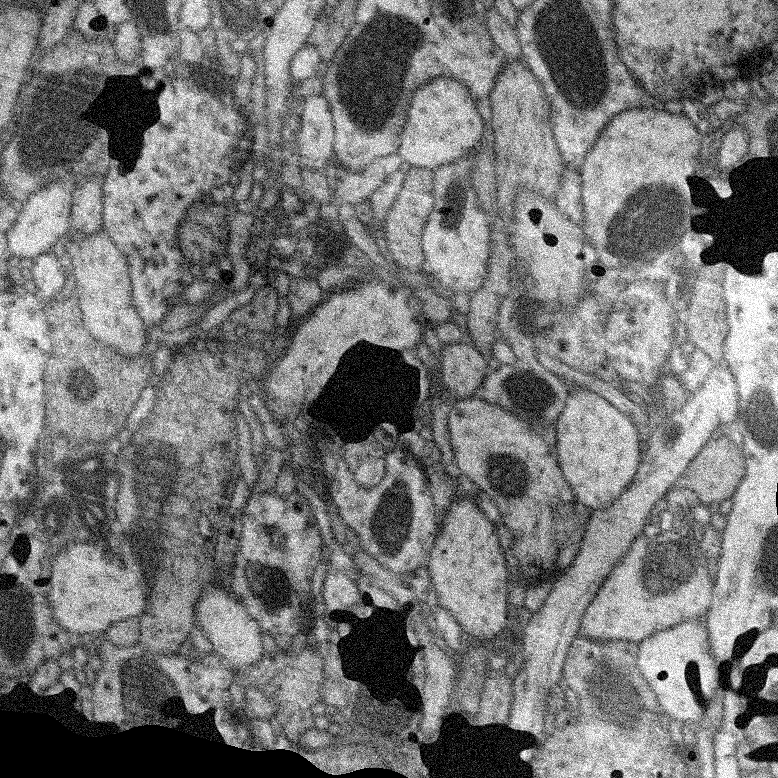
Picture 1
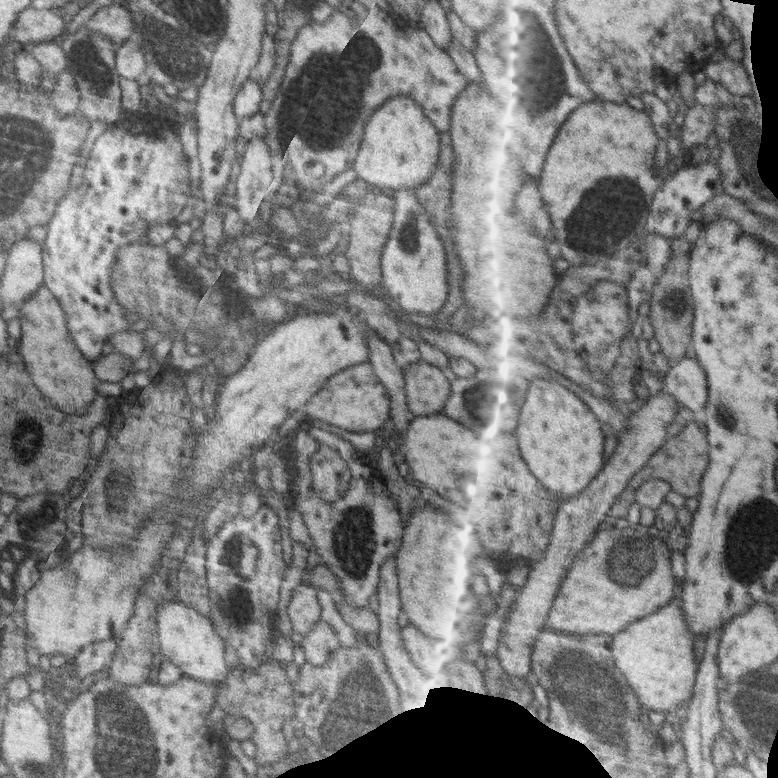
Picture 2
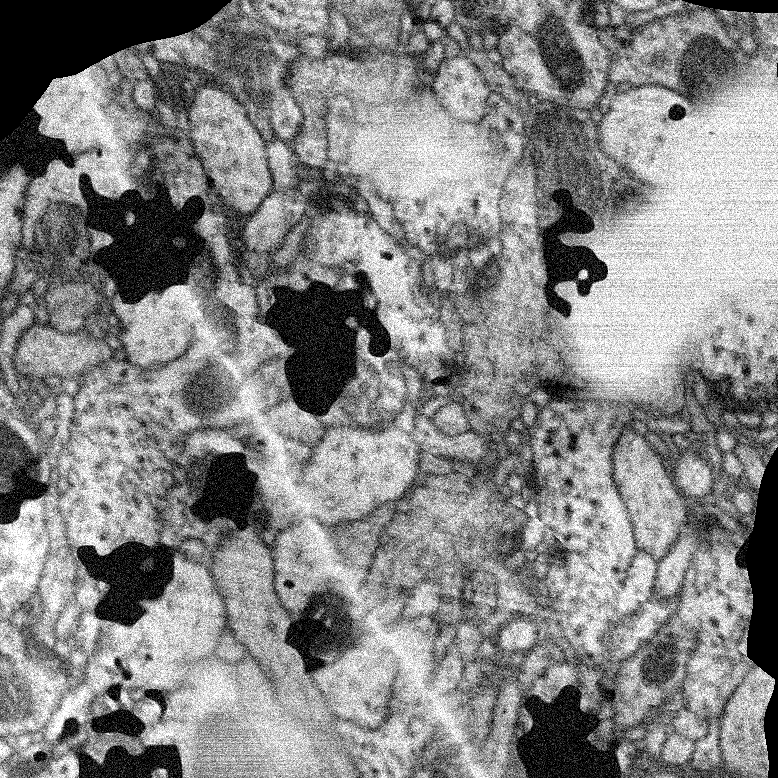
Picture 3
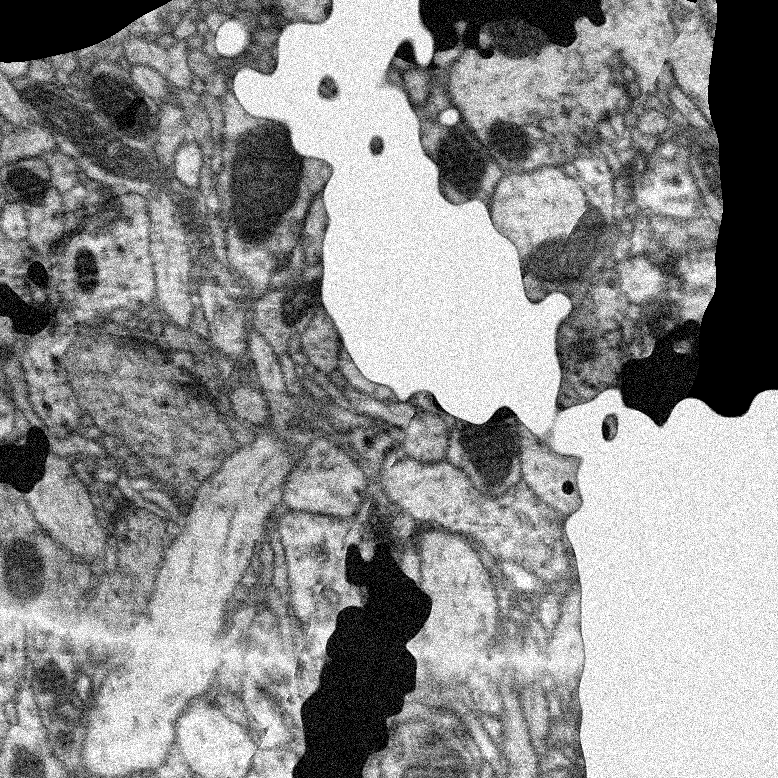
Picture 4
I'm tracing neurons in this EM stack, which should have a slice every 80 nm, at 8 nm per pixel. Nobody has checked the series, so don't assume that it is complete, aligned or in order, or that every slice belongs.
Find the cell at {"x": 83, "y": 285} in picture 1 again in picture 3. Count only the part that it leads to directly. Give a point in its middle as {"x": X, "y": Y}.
{"x": 657, "y": 514}

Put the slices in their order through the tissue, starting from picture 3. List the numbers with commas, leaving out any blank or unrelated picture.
3, 1, 2, 4

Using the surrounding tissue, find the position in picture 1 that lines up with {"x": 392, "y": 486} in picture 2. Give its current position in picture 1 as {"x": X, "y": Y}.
{"x": 428, "y": 471}

